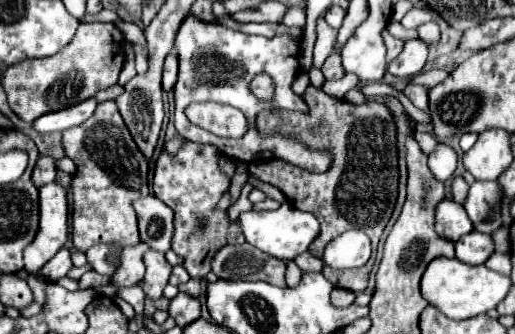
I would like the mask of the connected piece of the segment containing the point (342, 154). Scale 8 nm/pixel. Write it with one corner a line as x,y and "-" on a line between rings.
307,87
303,93
305,103
309,105
309,123
307,129
319,129
329,131
327,141
329,149
333,149
333,165
327,173
311,173
307,169
299,169
295,165
289,165
285,161
257,161
249,163
251,175
255,175
259,181
269,183
285,193
289,203
301,211
313,213
319,223
321,231
317,239
309,245
309,251
317,257
321,257
325,245
349,231
349,229
361,229
369,235
373,245
373,255
369,263
361,269
351,271
337,271
329,273
329,281
335,287
349,289
353,293
361,293
367,287
369,271
375,263
375,251
379,237
393,213
395,199
397,199
397,181
399,181
399,169
397,169
397,145
395,145
395,125
391,119
389,109
383,103
363,103
363,105
351,105
347,101
335,101
323,91
315,87

